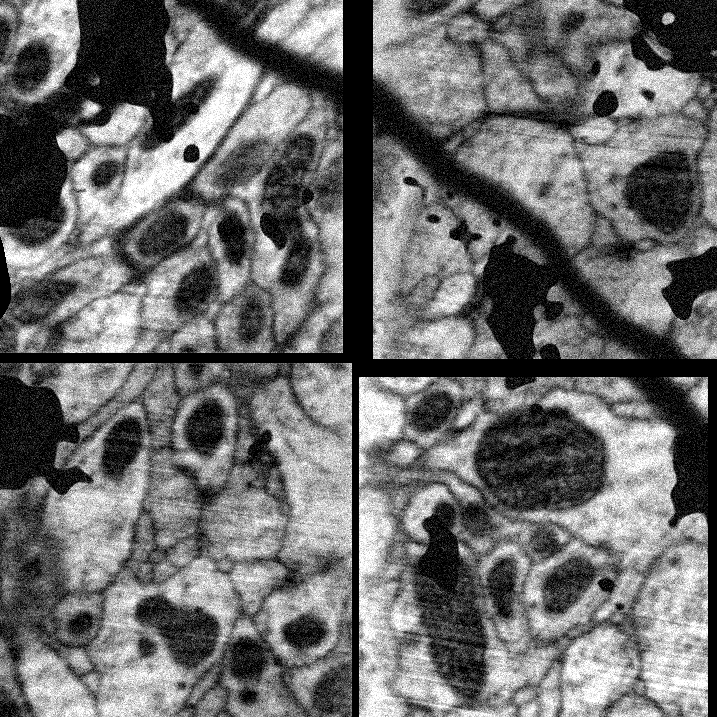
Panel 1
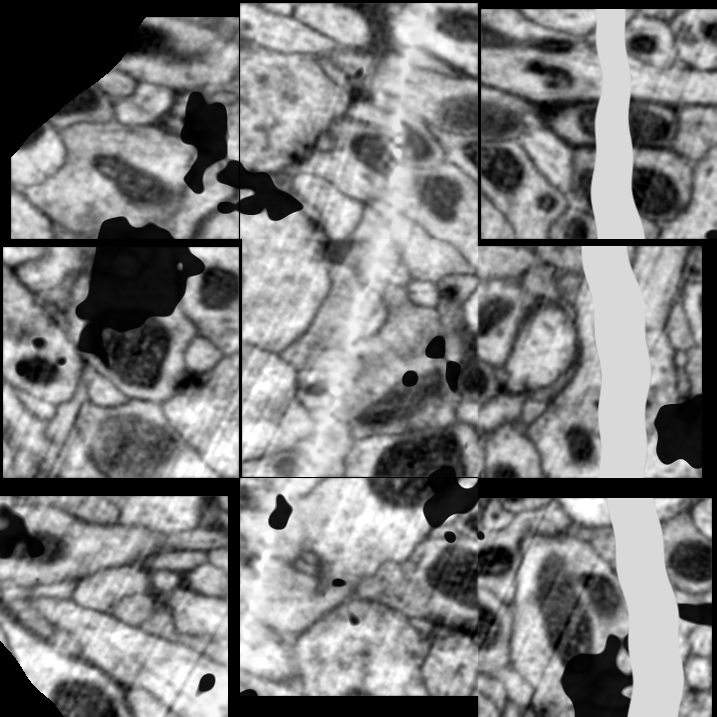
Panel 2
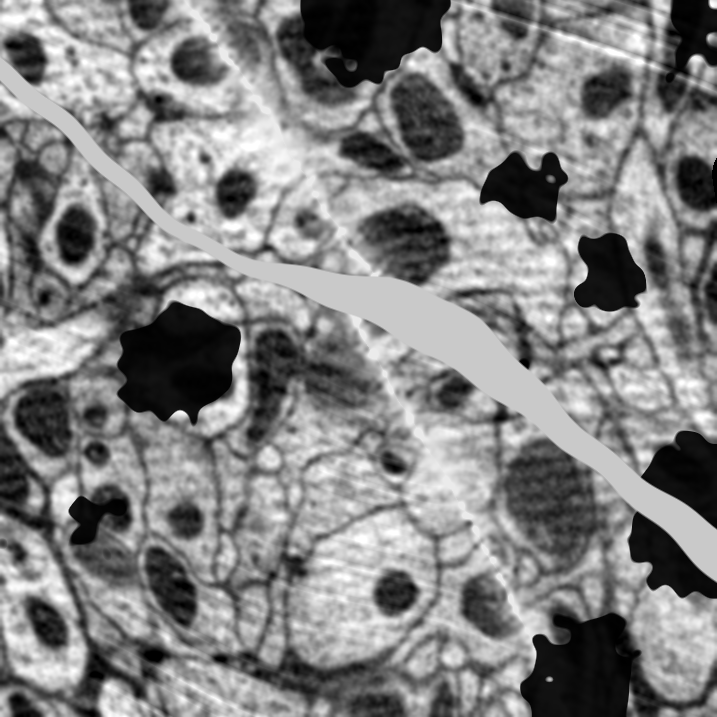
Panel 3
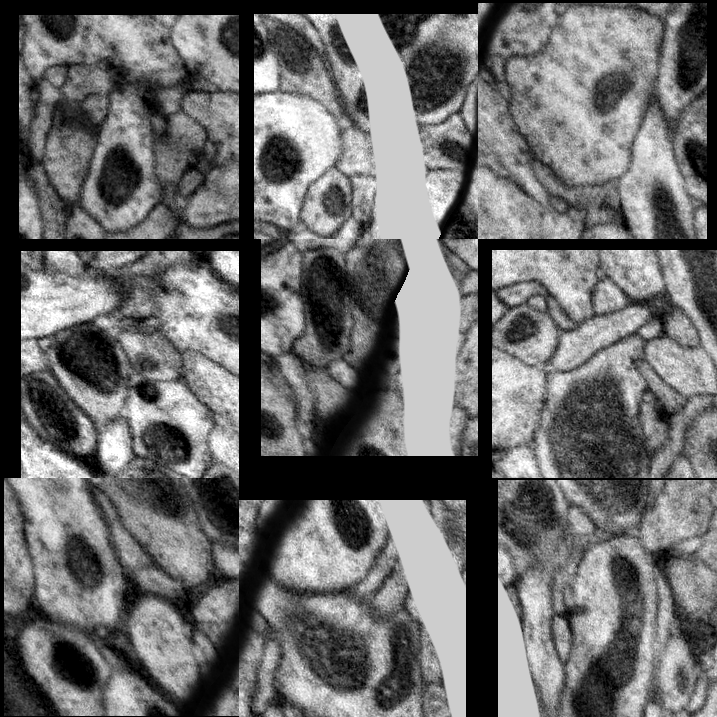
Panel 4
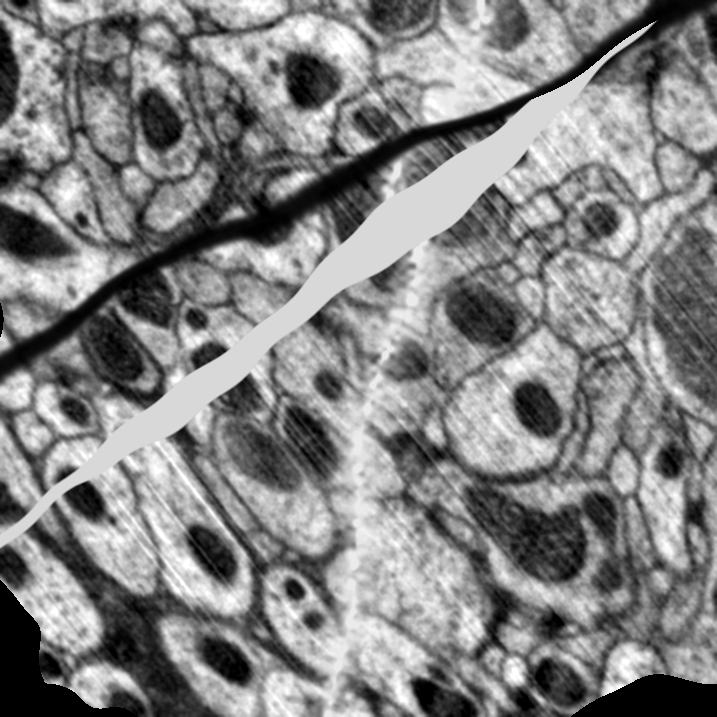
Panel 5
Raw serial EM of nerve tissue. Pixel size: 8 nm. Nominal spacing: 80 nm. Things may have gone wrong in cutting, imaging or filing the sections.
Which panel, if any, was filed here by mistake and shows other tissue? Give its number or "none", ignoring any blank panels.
none

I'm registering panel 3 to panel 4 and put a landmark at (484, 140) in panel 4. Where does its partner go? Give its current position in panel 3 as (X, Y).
(467, 161)

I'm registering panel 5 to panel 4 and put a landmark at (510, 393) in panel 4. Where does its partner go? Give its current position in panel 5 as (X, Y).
(608, 295)

